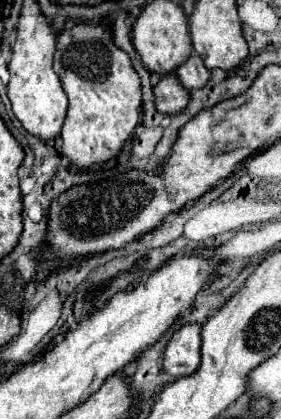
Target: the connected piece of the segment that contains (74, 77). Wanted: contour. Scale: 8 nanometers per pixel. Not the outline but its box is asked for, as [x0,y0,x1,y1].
[55,24,141,170]

